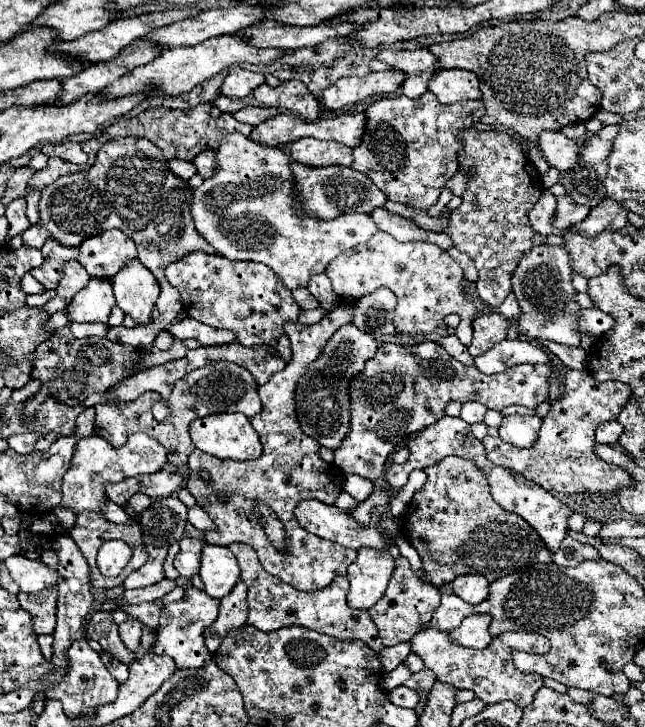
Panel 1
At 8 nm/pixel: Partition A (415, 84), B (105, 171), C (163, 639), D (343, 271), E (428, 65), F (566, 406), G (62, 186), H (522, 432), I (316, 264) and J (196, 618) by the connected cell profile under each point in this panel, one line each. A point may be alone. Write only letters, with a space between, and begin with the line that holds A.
A E
B G
C J
D
F
H
I

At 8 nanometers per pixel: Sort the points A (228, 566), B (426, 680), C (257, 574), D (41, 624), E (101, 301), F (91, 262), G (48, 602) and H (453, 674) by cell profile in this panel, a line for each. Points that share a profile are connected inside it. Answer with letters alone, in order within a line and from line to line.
A
B
C
D G
E
F
H

